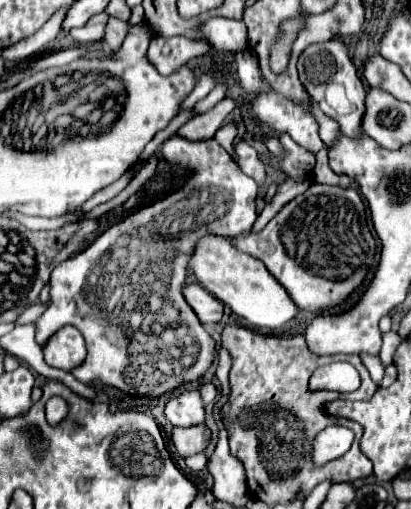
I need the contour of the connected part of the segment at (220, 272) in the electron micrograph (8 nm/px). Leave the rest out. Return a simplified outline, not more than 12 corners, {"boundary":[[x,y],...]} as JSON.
{"boundary":[[203,237],[191,271],[255,327],[299,311],[235,239]]}

